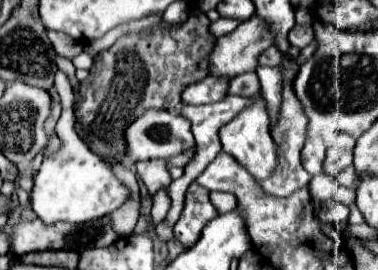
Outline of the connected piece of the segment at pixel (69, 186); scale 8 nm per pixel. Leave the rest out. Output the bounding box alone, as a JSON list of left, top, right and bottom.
[31,71,129,223]

